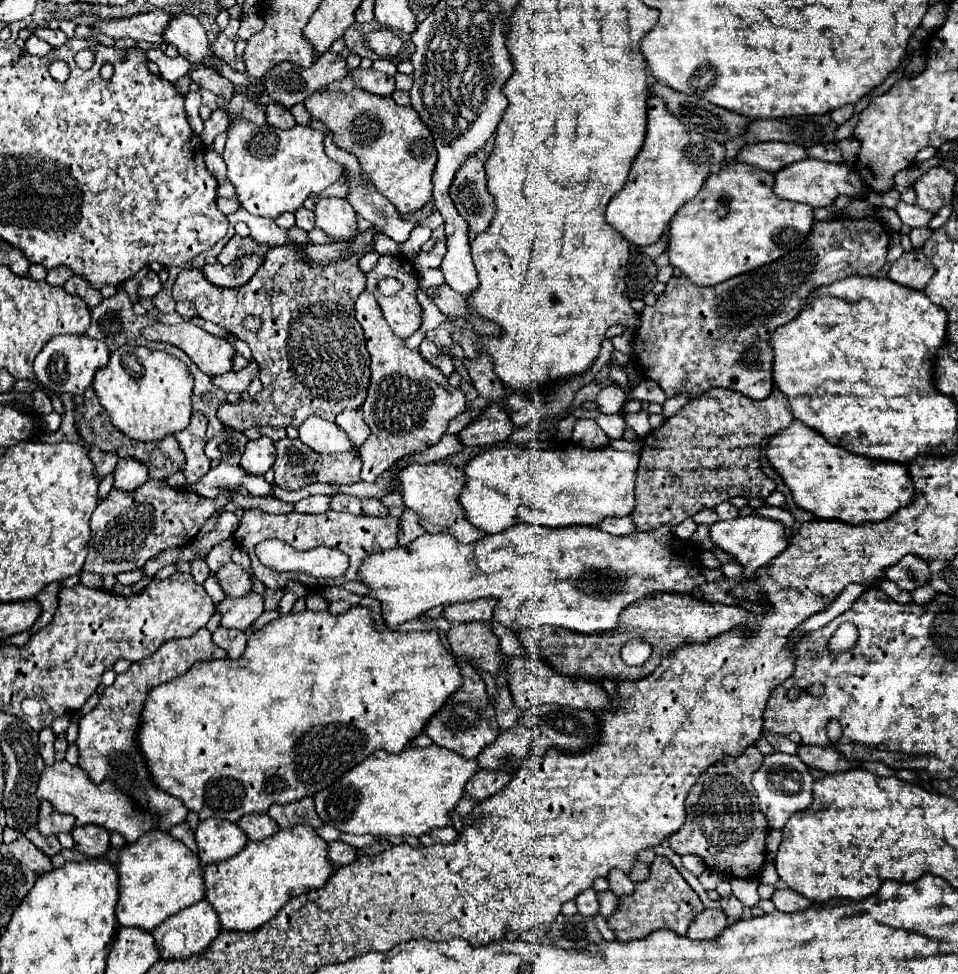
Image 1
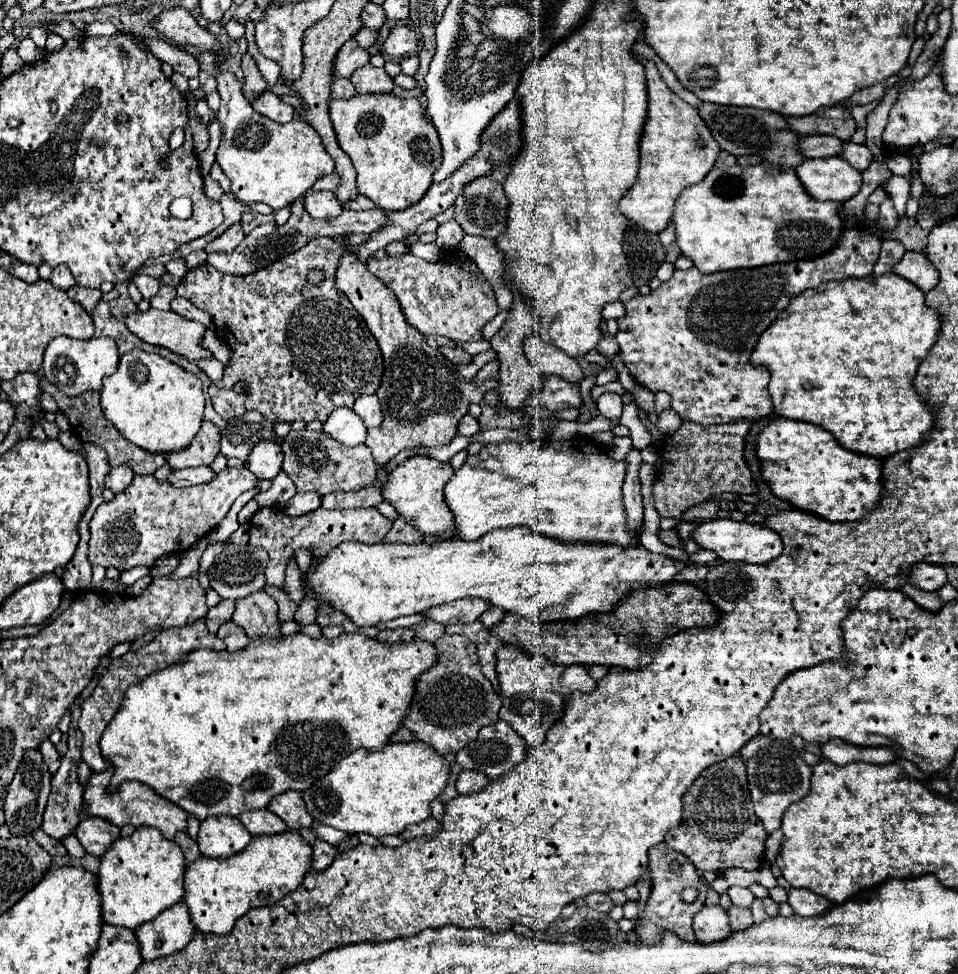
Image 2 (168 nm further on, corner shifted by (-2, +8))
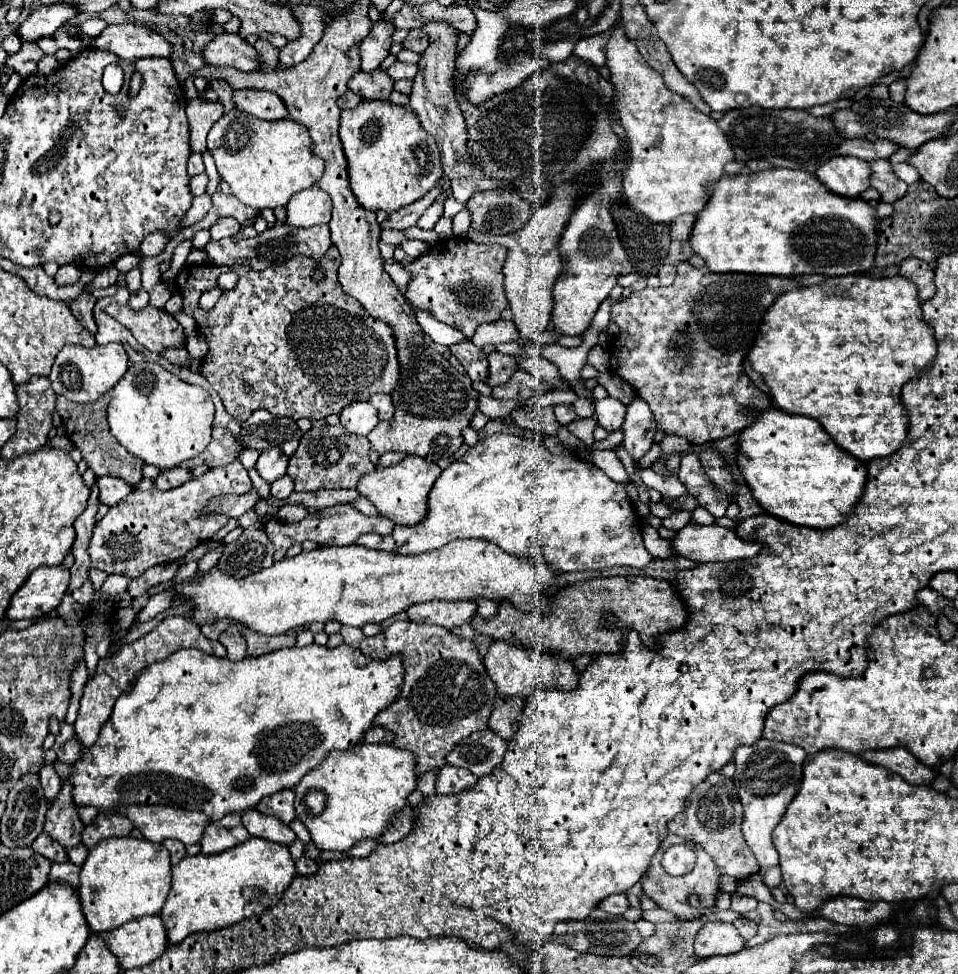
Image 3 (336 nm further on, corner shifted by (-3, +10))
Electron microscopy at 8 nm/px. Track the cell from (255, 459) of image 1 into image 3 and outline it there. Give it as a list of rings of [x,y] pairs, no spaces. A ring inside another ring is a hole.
[[[269,448],[269,450],[261,452],[261,456],[257,460],[257,472],[265,482],[271,484],[277,478],[285,476],[287,462],[289,462],[289,458],[285,458],[285,454],[281,454],[281,450]]]

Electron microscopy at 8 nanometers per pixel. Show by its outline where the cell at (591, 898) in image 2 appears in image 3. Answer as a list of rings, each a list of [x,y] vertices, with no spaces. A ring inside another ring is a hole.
[[[611,894],[609,898],[605,898],[605,902],[601,902],[601,906],[597,906],[599,910],[605,910],[609,914],[615,916],[623,916],[625,910],[629,908],[629,900],[625,894]]]

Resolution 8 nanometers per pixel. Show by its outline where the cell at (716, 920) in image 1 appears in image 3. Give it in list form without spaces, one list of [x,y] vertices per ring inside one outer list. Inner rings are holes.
[[[705,922],[705,926],[695,936],[695,954],[699,958],[709,958],[717,954],[735,954],[745,946],[745,940],[733,924],[725,922]]]

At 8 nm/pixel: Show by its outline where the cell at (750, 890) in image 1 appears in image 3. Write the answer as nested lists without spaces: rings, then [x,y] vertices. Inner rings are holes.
[[[761,738],[759,742],[755,742],[751,746],[737,746],[737,750],[733,754],[733,762],[737,768],[733,782],[735,782],[737,794],[739,794],[739,800],[743,806],[741,830],[745,834],[749,848],[753,850],[757,862],[761,864],[761,872],[747,880],[739,881],[735,892],[741,896],[749,896],[759,902],[765,902],[765,904],[773,906],[773,910],[777,910],[779,904],[773,900],[769,888],[761,882],[761,874],[765,870],[769,870],[771,866],[779,864],[779,854],[771,842],[771,834],[773,834],[775,826],[781,822],[789,802],[795,798],[795,794],[801,786],[805,756],[807,756],[805,750],[801,750],[793,744],[773,742],[773,740],[765,740],[765,738]]]

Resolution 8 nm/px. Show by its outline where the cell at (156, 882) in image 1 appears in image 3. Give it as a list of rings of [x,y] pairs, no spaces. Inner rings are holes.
[[[107,838],[93,846],[79,872],[79,900],[93,932],[113,930],[129,920],[161,910],[171,886],[169,852],[161,844],[137,838]]]

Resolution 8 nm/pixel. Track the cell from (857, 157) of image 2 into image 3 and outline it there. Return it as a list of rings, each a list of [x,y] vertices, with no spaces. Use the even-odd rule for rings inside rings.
[[[869,162],[873,166],[873,178],[871,178],[871,186],[881,194],[881,202],[887,202],[887,204],[893,204],[895,200],[899,200],[905,190],[907,190],[907,184],[901,182],[891,164],[889,162]]]

